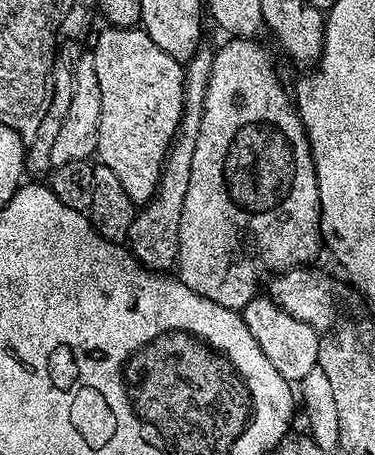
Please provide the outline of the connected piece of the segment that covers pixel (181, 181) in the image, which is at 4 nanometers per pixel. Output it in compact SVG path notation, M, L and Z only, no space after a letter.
M201 49L184 70L184 114L180 117L180 129L170 147L170 157L156 187L156 195L149 202L137 209L134 220L128 229L126 239L130 244L130 253L145 270L168 272L177 265L180 253L180 220L182 204L186 200L186 188L190 188L190 168L194 160L194 148L198 144L198 136L202 128L202 112L206 100L206 88L212 71L213 51Z

